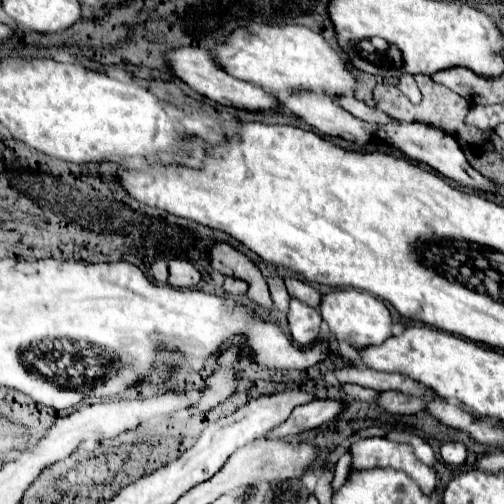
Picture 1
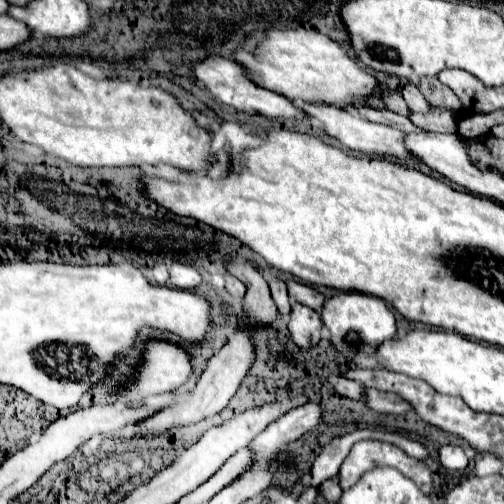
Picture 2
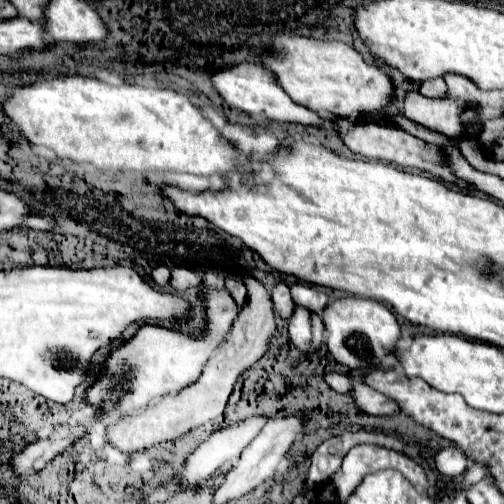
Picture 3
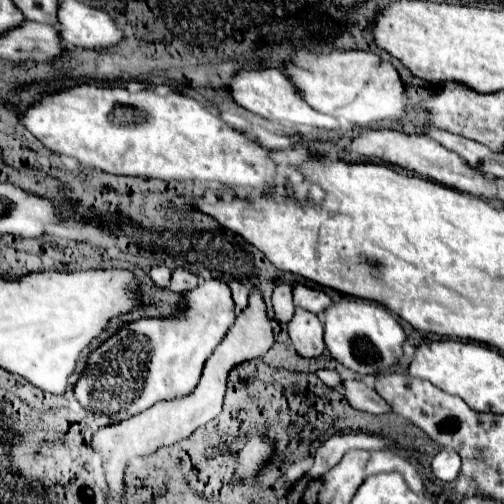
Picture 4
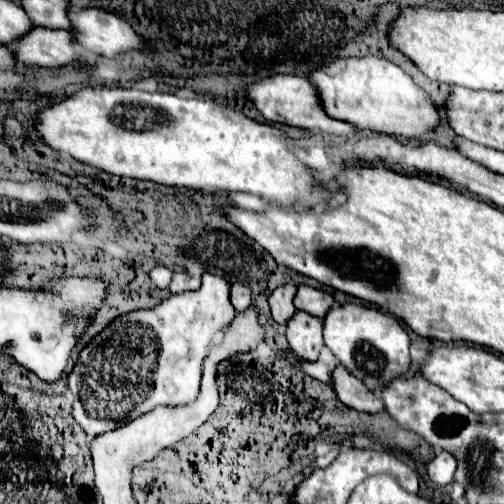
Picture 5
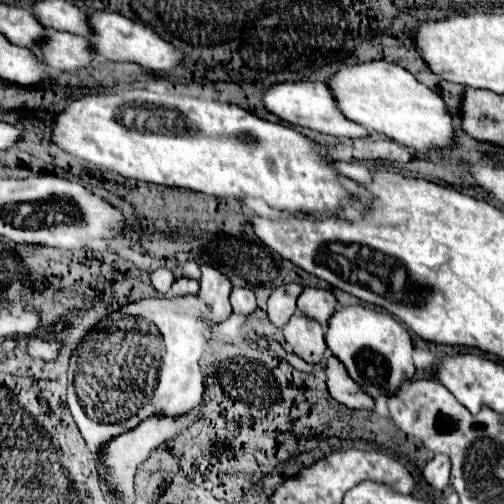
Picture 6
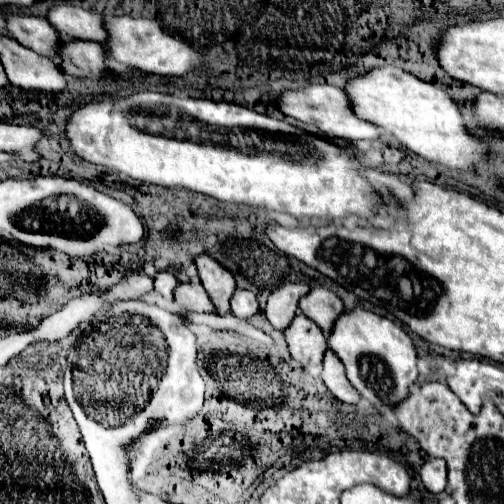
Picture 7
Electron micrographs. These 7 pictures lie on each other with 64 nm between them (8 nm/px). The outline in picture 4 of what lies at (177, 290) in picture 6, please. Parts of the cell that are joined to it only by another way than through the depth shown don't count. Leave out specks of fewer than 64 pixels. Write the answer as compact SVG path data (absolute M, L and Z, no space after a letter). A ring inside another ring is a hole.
M178 268L178 270L172 272L170 290L174 290L174 292L188 292L188 290L192 290L196 286L198 286L198 278L192 272L182 270L182 268Z

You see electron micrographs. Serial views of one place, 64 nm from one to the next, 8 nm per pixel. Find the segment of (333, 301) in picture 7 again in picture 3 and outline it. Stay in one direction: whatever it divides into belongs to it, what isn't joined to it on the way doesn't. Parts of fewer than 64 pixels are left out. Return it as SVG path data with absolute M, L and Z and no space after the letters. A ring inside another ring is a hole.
M292 284L292 286L290 286L290 292L292 292L294 304L304 306L304 308L308 308L310 312L316 312L316 314L320 314L320 312L326 308L326 304L328 304L328 296L326 296L322 290L316 290L316 288L312 288L312 286Z

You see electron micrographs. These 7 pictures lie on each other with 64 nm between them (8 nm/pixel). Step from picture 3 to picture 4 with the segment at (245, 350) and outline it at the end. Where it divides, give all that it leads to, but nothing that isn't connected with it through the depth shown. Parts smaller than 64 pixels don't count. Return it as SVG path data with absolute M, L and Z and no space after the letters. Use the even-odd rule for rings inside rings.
M254 292L250 296L248 308L236 316L236 322L226 332L224 340L216 346L212 356L206 360L202 378L190 396L158 402L152 408L144 410L140 416L132 416L124 422L118 422L118 424L112 424L112 426L106 426L106 428L94 432L92 450L102 458L106 494L108 496L124 496L124 470L126 470L128 458L132 454L154 454L158 448L172 446L172 444L188 438L196 428L200 428L206 422L210 422L212 418L216 418L222 408L228 372L238 362L260 356L272 344L274 344L274 336L272 336L272 326L266 318L266 304L264 304L260 292Z

